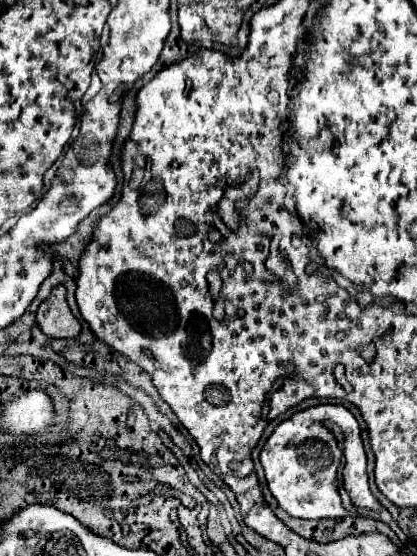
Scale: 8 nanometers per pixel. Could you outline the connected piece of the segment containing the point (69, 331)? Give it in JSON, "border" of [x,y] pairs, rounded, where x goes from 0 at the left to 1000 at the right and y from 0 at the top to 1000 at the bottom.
{"border":[[[132,514],[89,558],[89,583],[118,608],[180,608],[194,597],[194,579],[170,565],[156,529],[151,514]]]}

